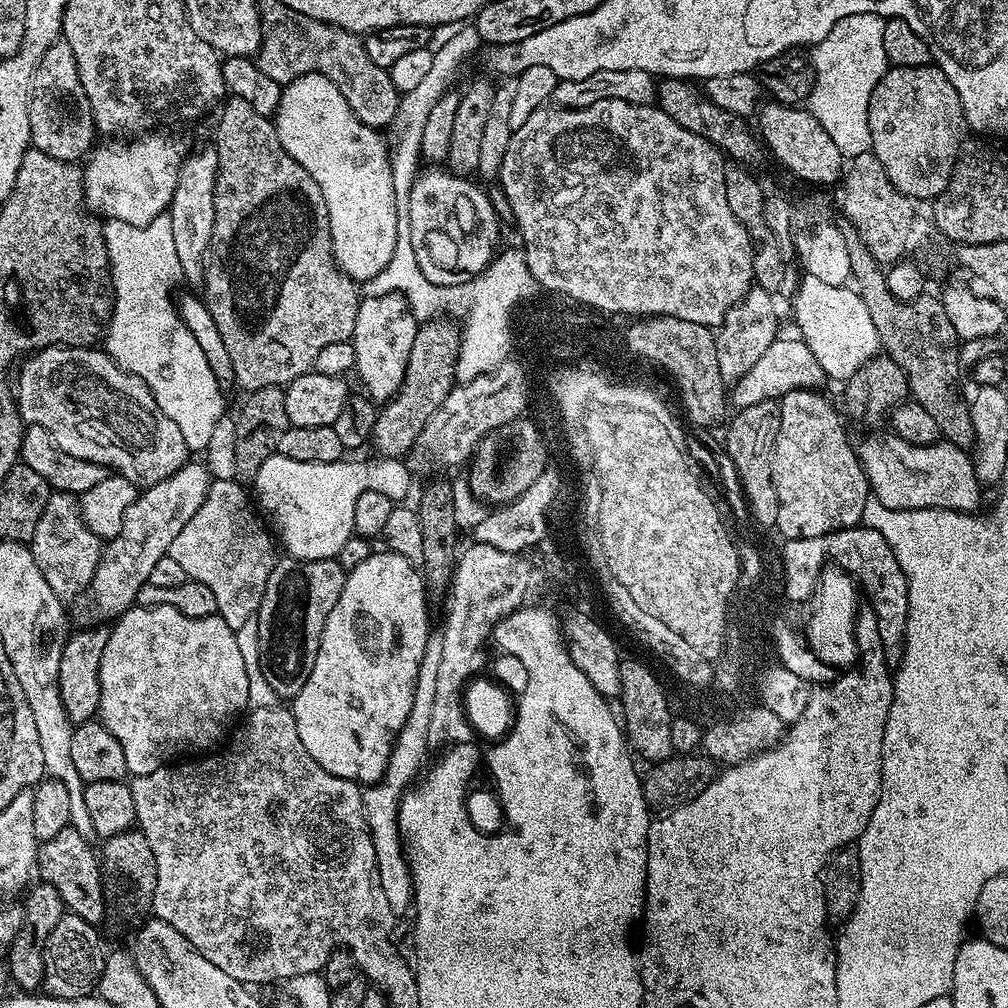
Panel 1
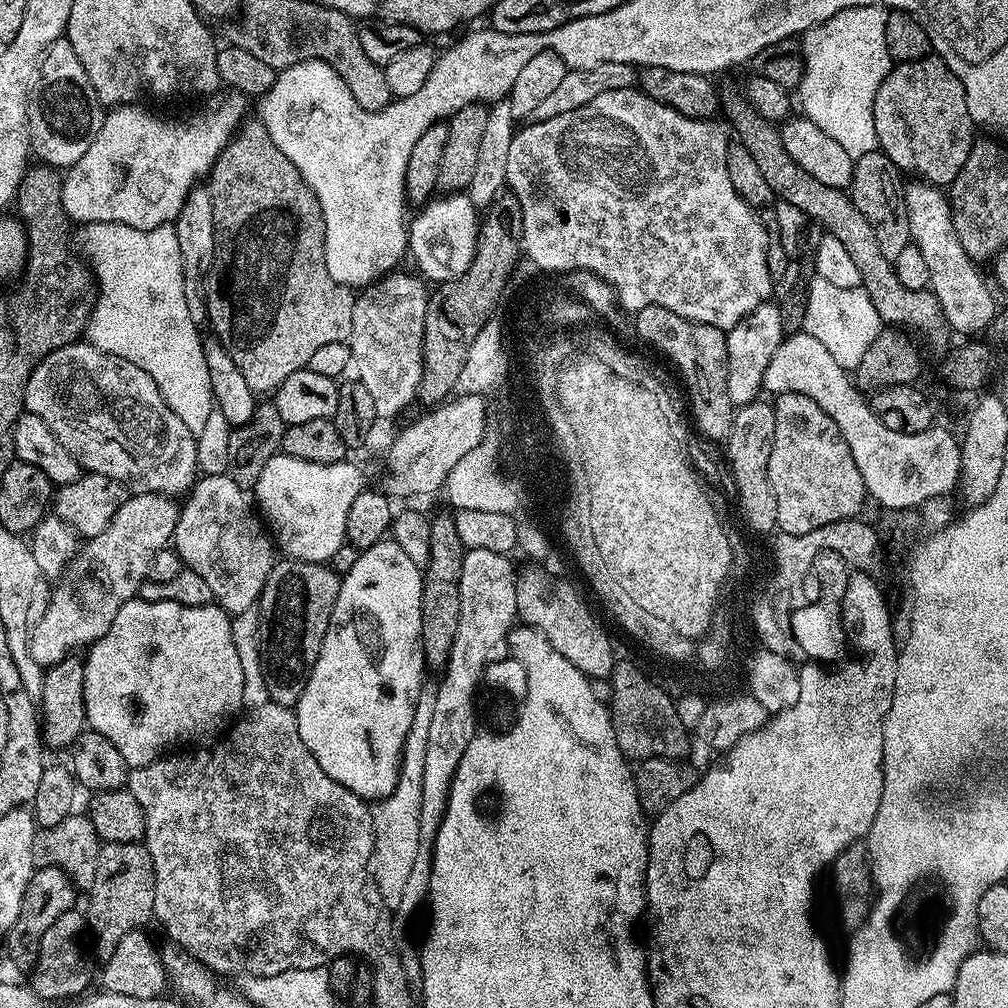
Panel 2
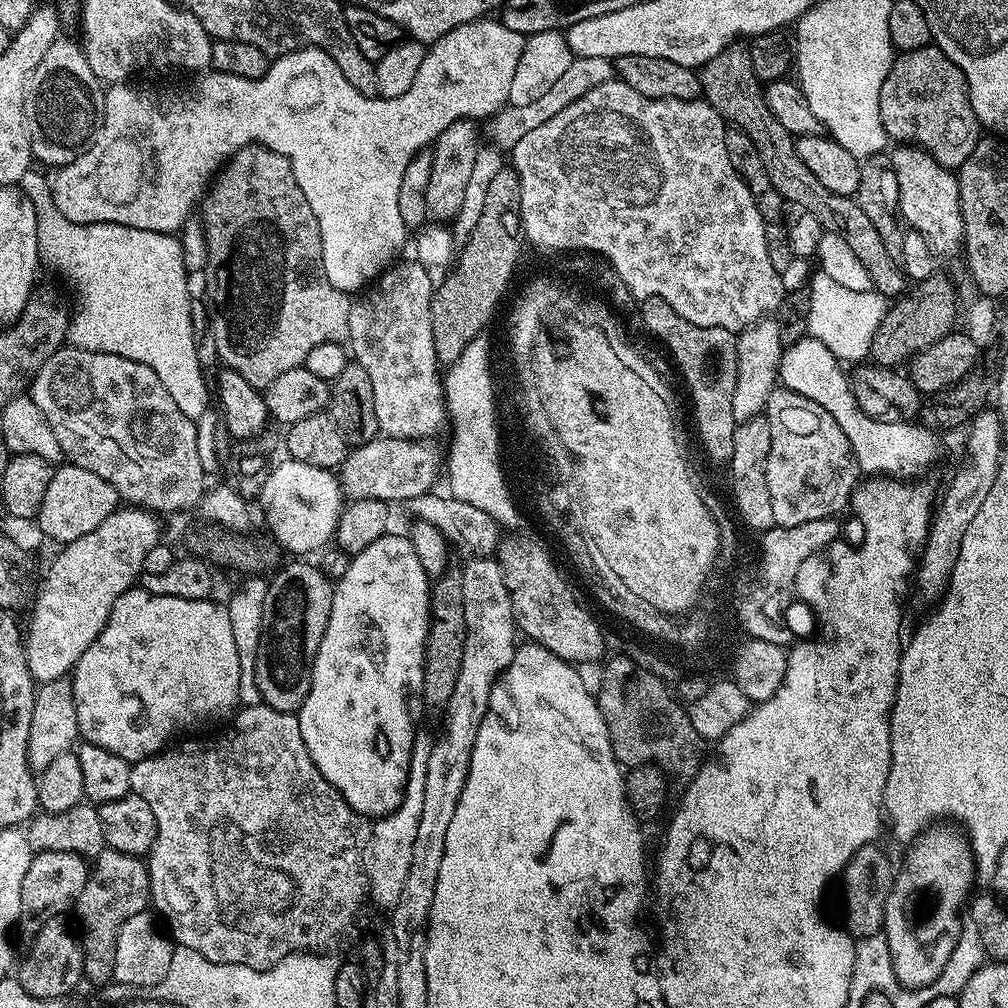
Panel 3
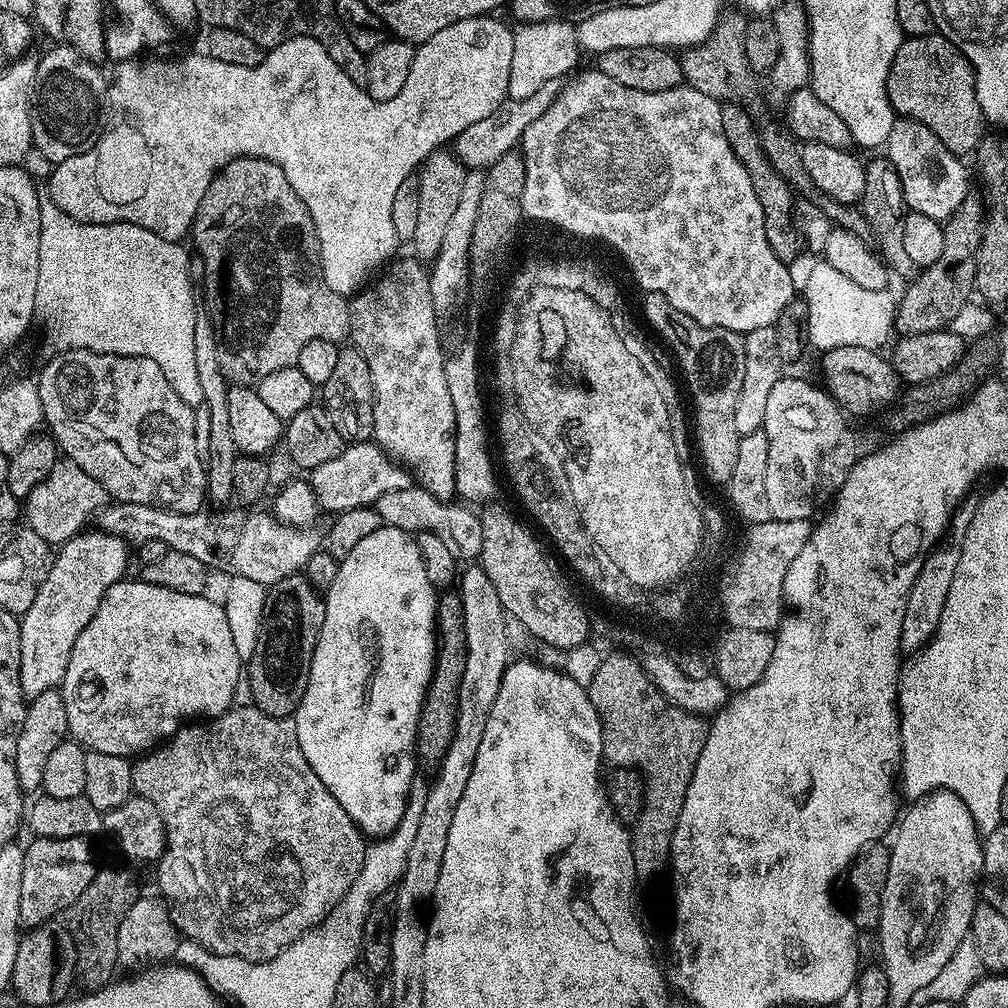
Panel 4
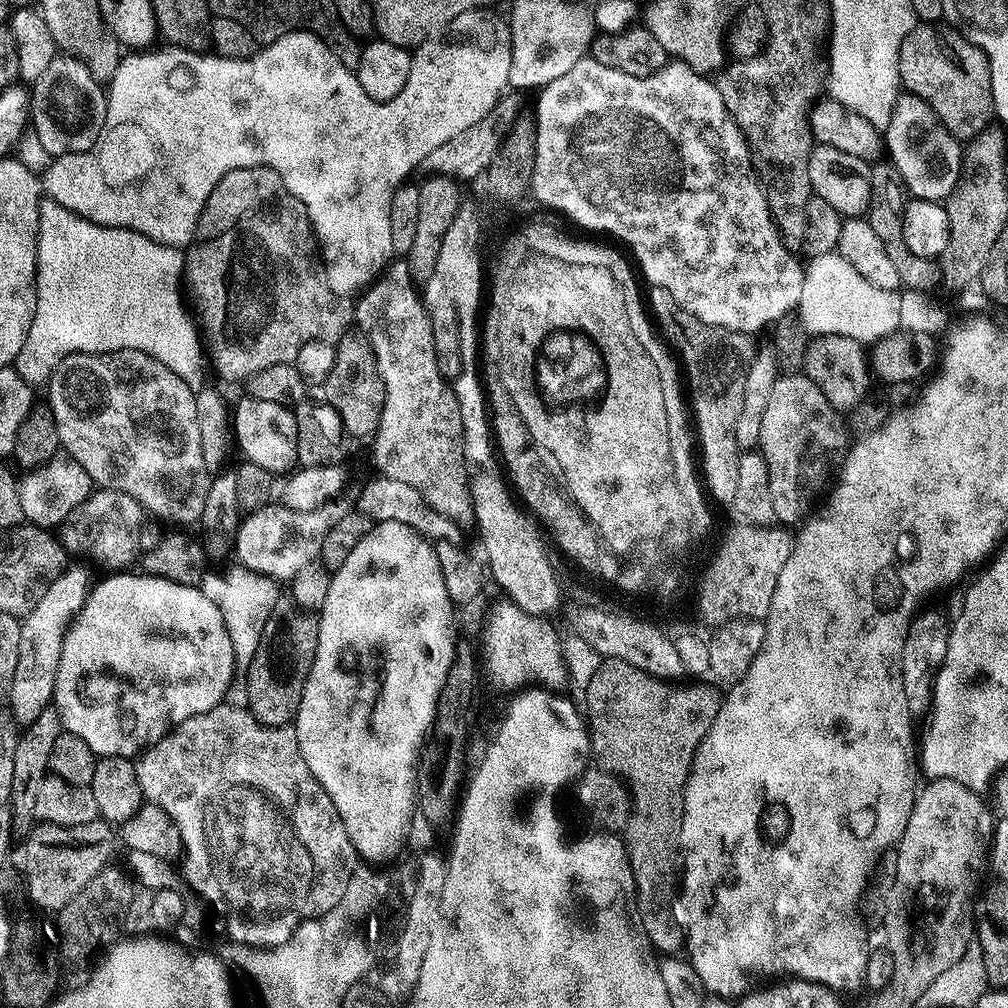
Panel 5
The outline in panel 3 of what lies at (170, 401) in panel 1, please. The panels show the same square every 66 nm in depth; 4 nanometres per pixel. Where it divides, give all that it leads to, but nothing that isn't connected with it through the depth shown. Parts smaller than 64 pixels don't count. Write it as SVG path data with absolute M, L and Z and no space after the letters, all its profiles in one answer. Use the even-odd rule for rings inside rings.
M44 182L44 184L28 184L25 183L23 185L24 192L30 198L30 202L33 203L34 212L37 215L37 240L38 240L38 250L39 250L39 259L49 264L50 267L53 268L54 271L57 272L58 275L61 276L62 279L65 280L66 283L69 284L70 287L76 291L76 304L74 300L74 307L70 312L70 323L68 326L68 339L67 343L71 345L73 348L85 348L86 350L90 350L91 352L105 352L106 354L118 354L122 358L130 358L134 362L142 362L142 366L150 366L150 370L154 370L154 374L158 374L158 379L162 382L162 386L166 386L166 390L170 394L170 398L174 398L174 403L178 405L178 410L182 410L182 414L186 414L189 418L194 421L199 421L204 411L208 408L208 396L210 400L210 388L204 385L204 376L206 376L205 369L201 368L198 362L198 353L195 350L195 330L192 329L191 322L191 312L190 312L190 297L187 296L187 272L186 266L183 265L183 250L180 245L179 239L175 235L166 233L166 232L155 232L154 230L138 230L134 226L126 226L125 224L79 224L78 222L70 222L70 218L66 218L66 214L62 214L62 210L58 210L58 206L54 206L54 198L52 197L52 185L51 183Z

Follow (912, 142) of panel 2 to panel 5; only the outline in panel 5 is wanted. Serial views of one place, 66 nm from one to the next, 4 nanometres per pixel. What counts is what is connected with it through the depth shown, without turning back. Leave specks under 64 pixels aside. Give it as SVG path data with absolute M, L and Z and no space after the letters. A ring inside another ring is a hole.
M920 22L906 34L898 54L898 74L905 93L925 100L949 134L967 142L994 120L990 66L986 54L963 31L955 32L942 25L940 22Z

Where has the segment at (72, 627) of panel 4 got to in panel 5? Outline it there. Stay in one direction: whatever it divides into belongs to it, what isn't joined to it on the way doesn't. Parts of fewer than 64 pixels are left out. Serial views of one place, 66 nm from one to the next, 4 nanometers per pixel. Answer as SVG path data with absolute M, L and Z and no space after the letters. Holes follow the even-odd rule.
M69 563L64 571L50 582L46 594L38 598L34 610L23 617L20 625L18 661L14 678L9 681L12 718L17 725L27 726L53 703L58 664L62 658L62 644L76 616L83 610L88 595L94 587L94 579L80 564Z

